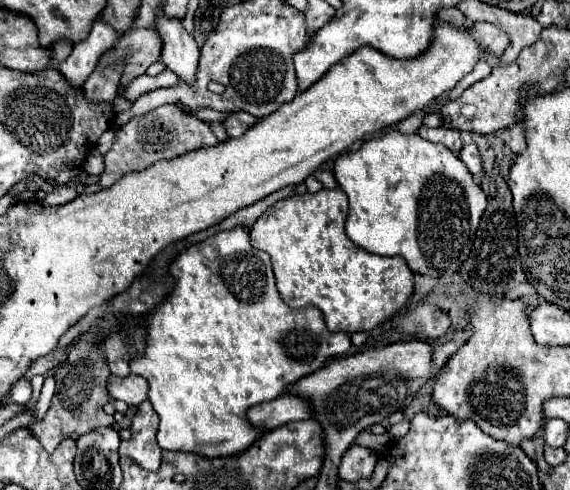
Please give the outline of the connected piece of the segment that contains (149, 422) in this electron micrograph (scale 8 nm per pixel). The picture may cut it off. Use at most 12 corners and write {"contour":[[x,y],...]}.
{"contour":[[144,401],[132,421],[132,437],[120,443],[120,457],[158,471],[158,415]]}

